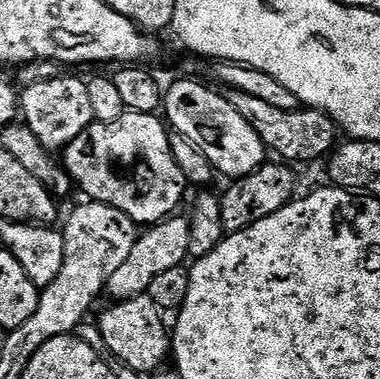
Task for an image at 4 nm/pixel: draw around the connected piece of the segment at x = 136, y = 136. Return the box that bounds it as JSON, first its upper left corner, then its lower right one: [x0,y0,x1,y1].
[61,113,189,227]

